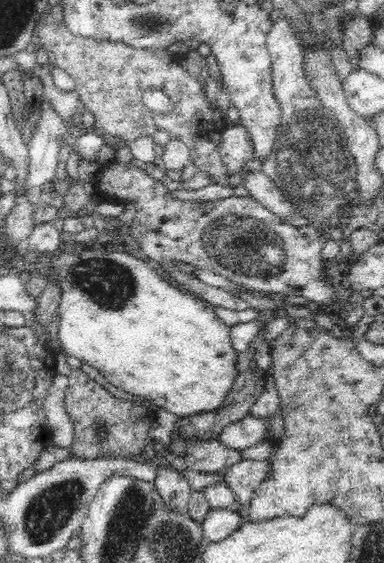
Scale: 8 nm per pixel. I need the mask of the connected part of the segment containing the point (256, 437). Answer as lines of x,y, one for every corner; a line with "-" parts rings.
249,414
222,429
220,441
225,447
241,451
262,444
269,427
267,420

